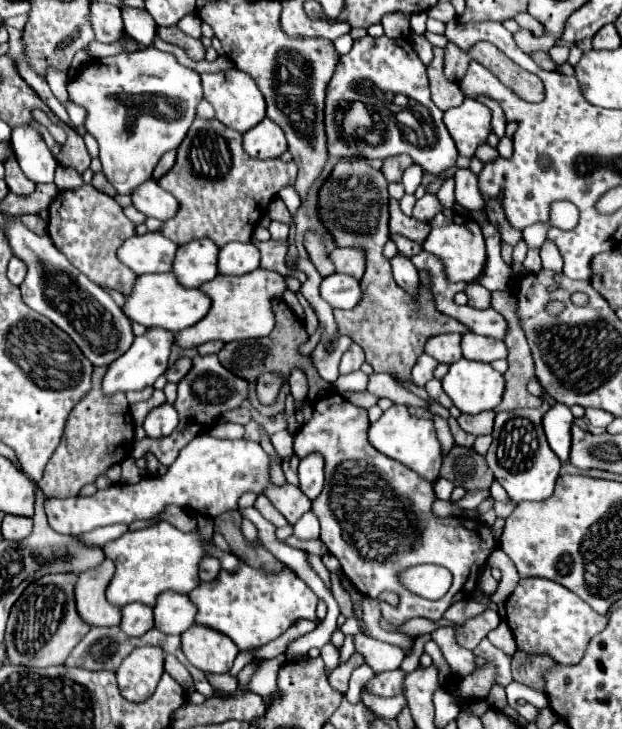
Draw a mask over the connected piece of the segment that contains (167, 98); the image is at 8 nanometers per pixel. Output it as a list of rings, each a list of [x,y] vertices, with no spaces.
[[[141,48],[135,52],[123,52],[111,58],[95,60],[83,72],[73,76],[67,92],[73,104],[87,110],[85,128],[99,142],[103,174],[119,194],[129,194],[137,184],[151,178],[157,160],[181,144],[195,120],[197,104],[203,100],[199,74],[179,64],[173,54],[161,52],[157,48]]]

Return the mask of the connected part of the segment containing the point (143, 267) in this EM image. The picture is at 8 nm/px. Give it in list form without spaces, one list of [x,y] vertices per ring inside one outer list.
[[[147,232],[143,236],[127,238],[117,250],[121,264],[129,266],[137,276],[169,272],[177,244],[161,236],[159,232]]]

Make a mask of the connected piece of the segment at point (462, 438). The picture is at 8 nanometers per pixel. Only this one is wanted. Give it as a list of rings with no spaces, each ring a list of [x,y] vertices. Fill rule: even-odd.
[[[451,426],[451,432],[453,432],[453,438],[455,438],[455,444],[457,446],[473,446],[473,442],[475,442],[475,438],[471,436],[471,434],[467,434],[467,432],[463,432],[459,426]]]

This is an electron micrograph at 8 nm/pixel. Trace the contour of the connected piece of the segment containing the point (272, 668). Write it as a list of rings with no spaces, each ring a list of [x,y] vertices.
[[[277,656],[271,660],[265,660],[263,666],[259,668],[259,672],[251,678],[247,689],[251,690],[262,697],[267,697],[277,690],[277,670],[279,666],[285,662],[285,656]]]

